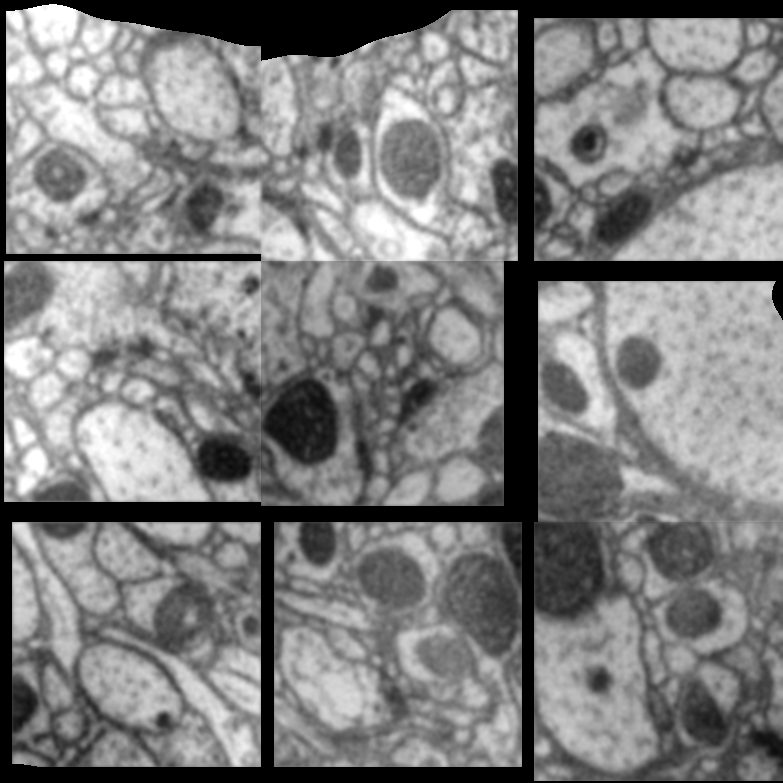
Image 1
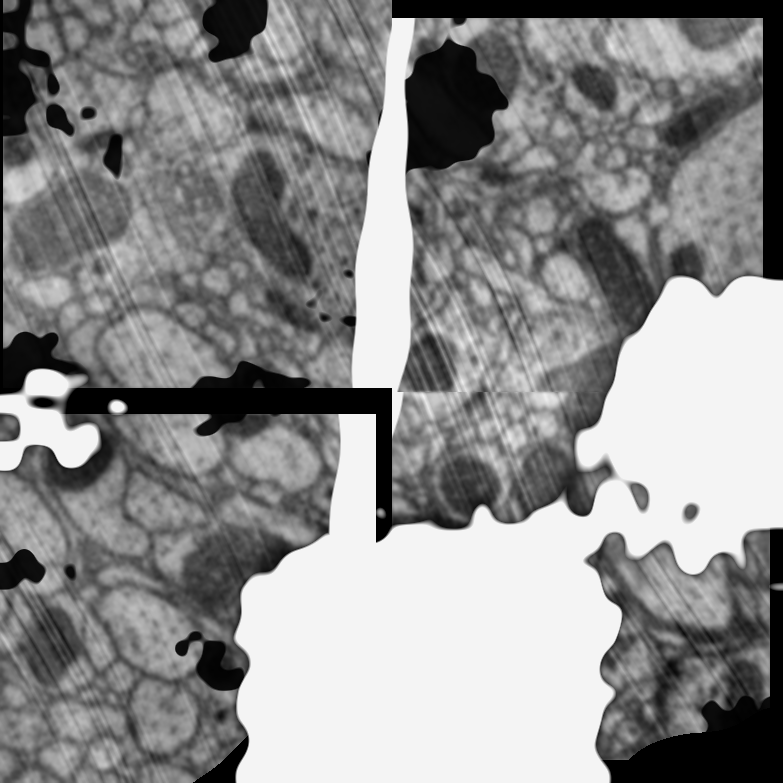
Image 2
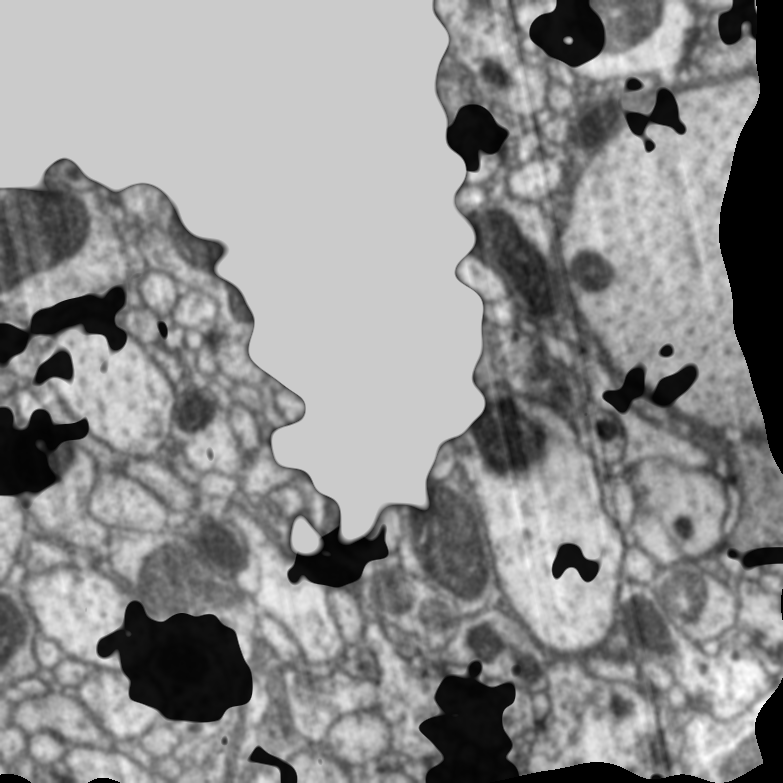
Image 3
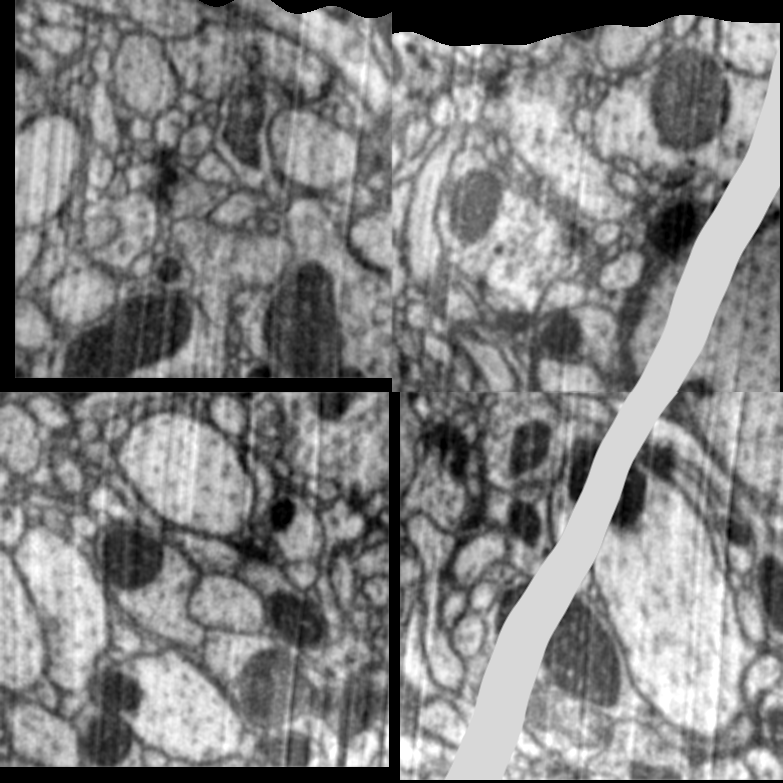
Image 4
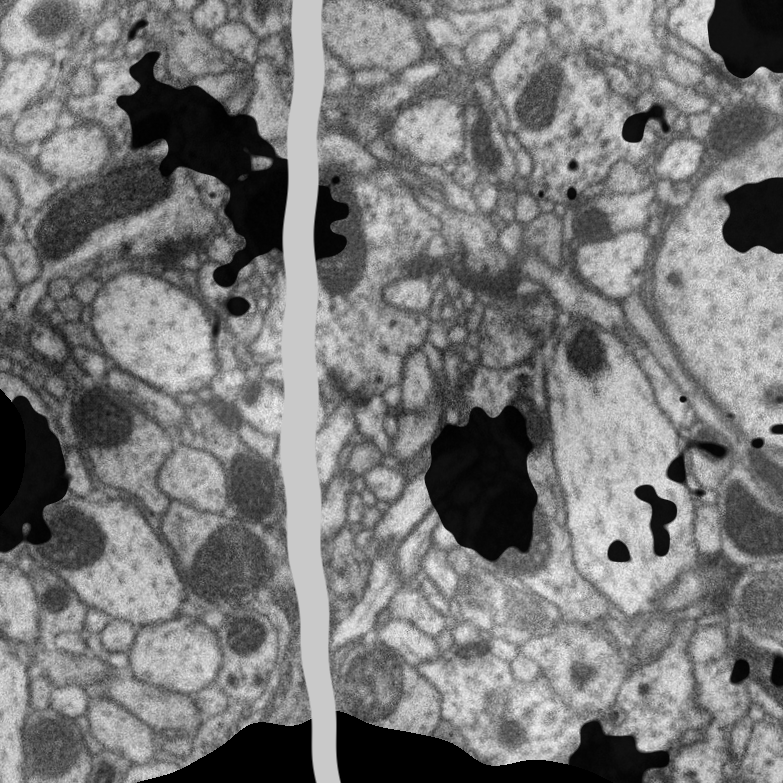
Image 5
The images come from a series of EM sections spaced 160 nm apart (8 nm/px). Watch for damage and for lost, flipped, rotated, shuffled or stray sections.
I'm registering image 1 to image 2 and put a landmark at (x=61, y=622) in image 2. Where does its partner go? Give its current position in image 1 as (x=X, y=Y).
(x=22, y=669)

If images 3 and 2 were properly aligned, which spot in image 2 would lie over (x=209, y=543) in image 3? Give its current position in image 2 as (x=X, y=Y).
(x=252, y=547)

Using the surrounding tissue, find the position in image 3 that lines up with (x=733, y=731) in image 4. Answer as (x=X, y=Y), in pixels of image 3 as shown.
(x=592, y=627)

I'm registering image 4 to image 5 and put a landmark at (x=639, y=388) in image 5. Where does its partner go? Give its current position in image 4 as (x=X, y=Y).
(x=668, y=492)

